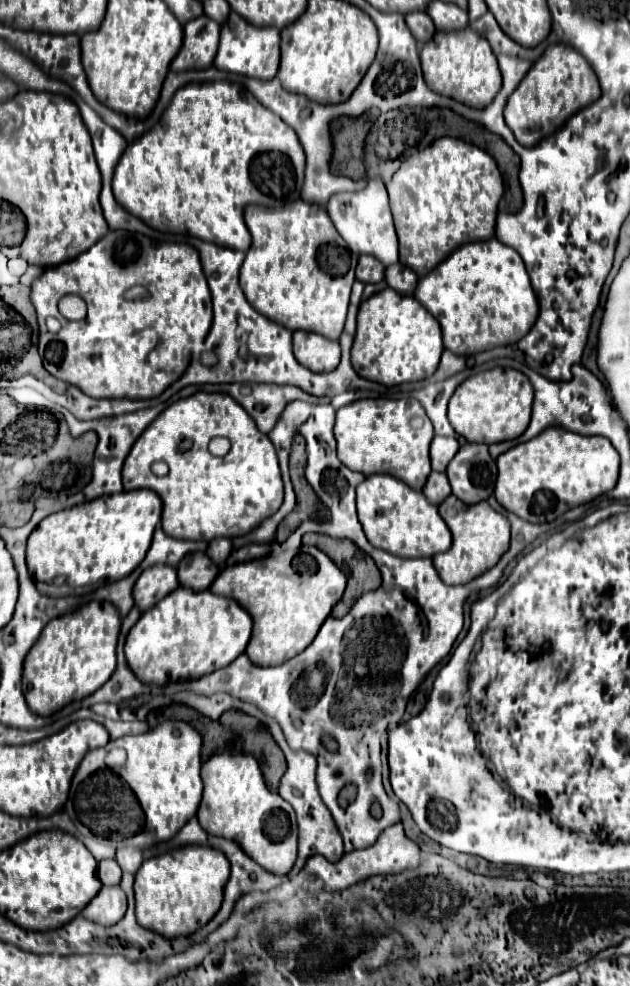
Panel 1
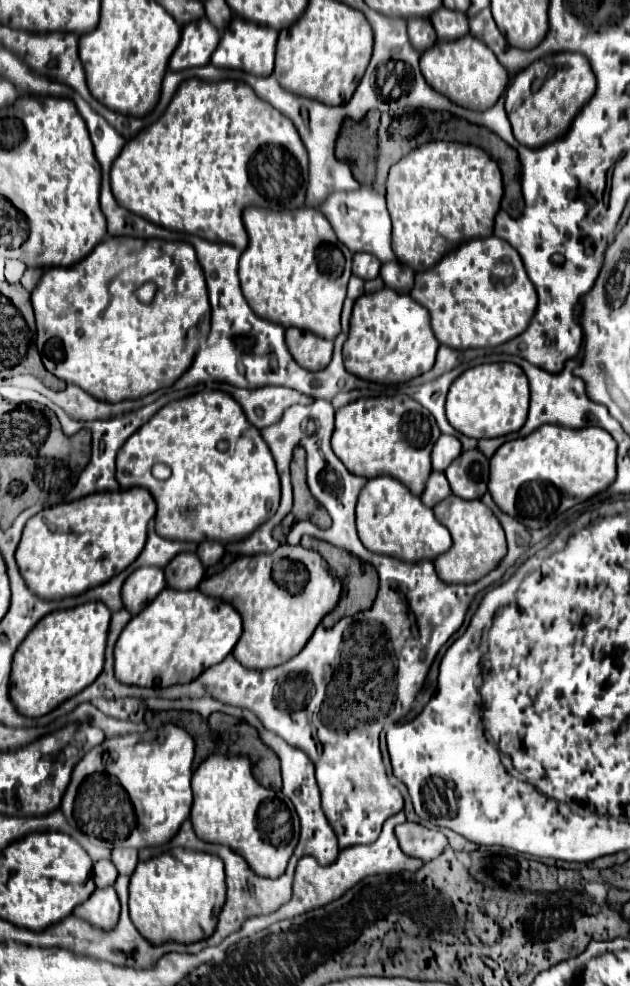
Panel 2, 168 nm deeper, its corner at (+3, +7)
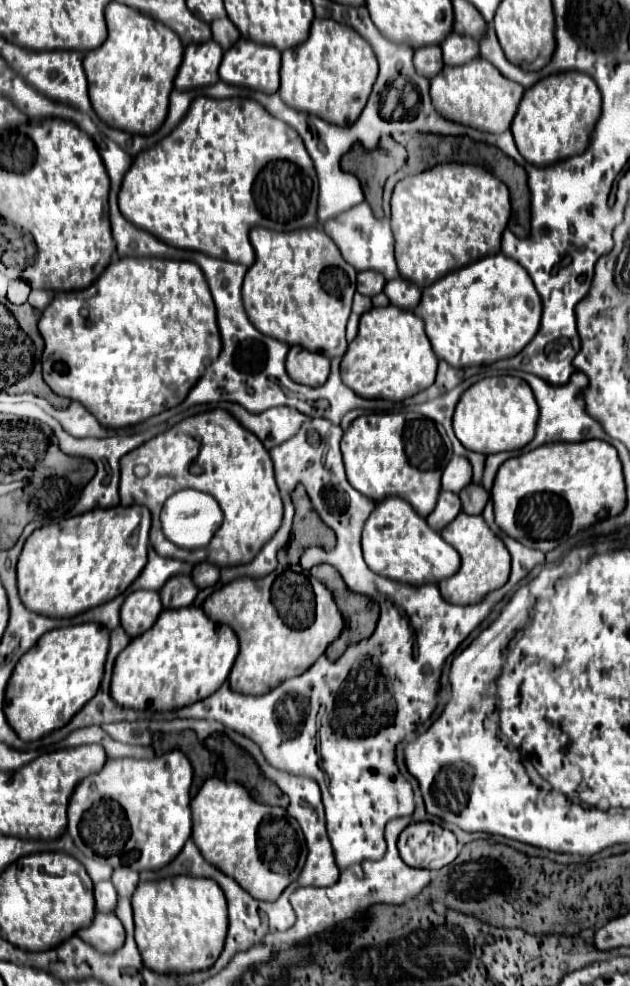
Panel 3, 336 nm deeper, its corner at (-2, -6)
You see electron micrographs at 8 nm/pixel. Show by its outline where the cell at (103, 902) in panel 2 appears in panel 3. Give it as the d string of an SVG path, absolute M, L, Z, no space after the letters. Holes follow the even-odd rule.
M97 913L89 927L77 931L77 937L81 937L99 953L113 953L121 949L125 943L125 931L121 921L115 917L115 913L111 915Z

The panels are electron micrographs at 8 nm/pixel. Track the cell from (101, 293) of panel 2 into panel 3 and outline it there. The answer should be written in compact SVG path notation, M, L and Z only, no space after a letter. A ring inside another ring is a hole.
M157 257L115 259L91 287L87 287L83 291L71 291L71 293L61 291L61 293L57 293L55 299L51 301L51 305L41 315L39 331L45 339L45 351L43 351L43 379L45 379L45 383L51 387L53 393L67 397L71 401L79 401L107 429L137 425L137 423L141 423L153 415L159 415L165 409L177 407L187 397L189 389L205 373L207 363L215 361L221 353L221 335L219 335L217 317L215 317L215 303L213 303L213 297L209 293L203 271L199 269L199 265L195 265L191 261L175 261L175 259L157 259ZM87 319L91 319L95 323L91 329L85 327Z

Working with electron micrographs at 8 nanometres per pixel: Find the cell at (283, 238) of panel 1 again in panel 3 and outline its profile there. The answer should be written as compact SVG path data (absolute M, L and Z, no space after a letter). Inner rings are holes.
M263 227L251 229L251 245L255 249L255 263L247 269L243 281L243 307L249 321L269 337L287 345L307 347L307 351L325 353L329 359L343 357L347 351L345 325L351 313L351 301L355 295L357 271L341 257L337 245L321 229L301 229L291 233L277 233Z

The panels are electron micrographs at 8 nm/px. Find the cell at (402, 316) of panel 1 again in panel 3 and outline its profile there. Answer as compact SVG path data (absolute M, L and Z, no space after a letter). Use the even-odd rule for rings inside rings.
M379 307L367 311L359 321L359 333L349 343L341 361L341 379L359 397L403 401L433 385L437 357L423 331L423 321L399 307Z

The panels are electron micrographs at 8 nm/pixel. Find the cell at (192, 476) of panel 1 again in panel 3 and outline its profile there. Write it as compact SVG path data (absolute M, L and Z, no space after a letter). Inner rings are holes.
M213 409L203 415L189 417L165 433L159 433L155 439L143 443L143 447L127 453L121 459L119 495L123 507L137 503L145 505L151 511L153 523L149 541L153 549L159 551L159 555L189 563L209 561L217 567L251 563L261 547L277 533L283 517L283 503L275 485L273 463L267 449L225 409ZM137 465L145 465L149 469L147 475L137 477ZM177 489L199 489L203 493L209 493L219 501L225 513L223 525L213 535L211 543L203 549L183 551L167 541L161 531L161 507L165 499Z

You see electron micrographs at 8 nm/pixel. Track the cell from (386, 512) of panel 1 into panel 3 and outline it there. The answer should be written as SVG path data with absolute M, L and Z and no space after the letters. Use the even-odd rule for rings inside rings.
M387 497L383 499L371 517L365 523L363 529L363 557L369 569L377 575L383 575L387 579L407 583L407 585L427 585L427 583L439 583L459 569L459 555L457 551L441 539L437 531L433 531L423 517L419 517L413 507L399 499L399 497Z

